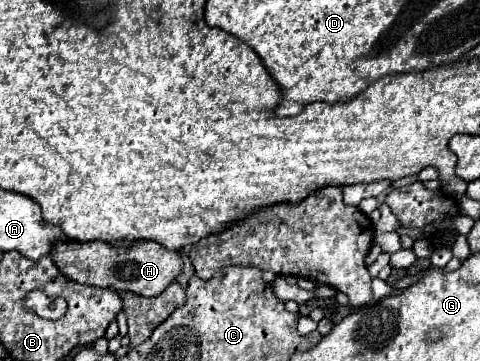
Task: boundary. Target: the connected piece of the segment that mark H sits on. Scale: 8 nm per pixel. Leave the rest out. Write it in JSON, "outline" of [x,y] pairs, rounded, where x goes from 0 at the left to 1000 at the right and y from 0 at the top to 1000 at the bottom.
{"outline":[[[150,665],[146,676],[121,670],[121,681],[113,681],[108,693],[108,715],[121,742],[154,781],[238,798],[242,809],[279,809],[292,820],[329,820],[333,809],[342,809],[346,792],[367,781],[383,742],[375,698],[346,693],[317,665],[288,665],[288,676],[275,676],[275,687],[213,676],[208,665],[188,676],[163,676]]]}

